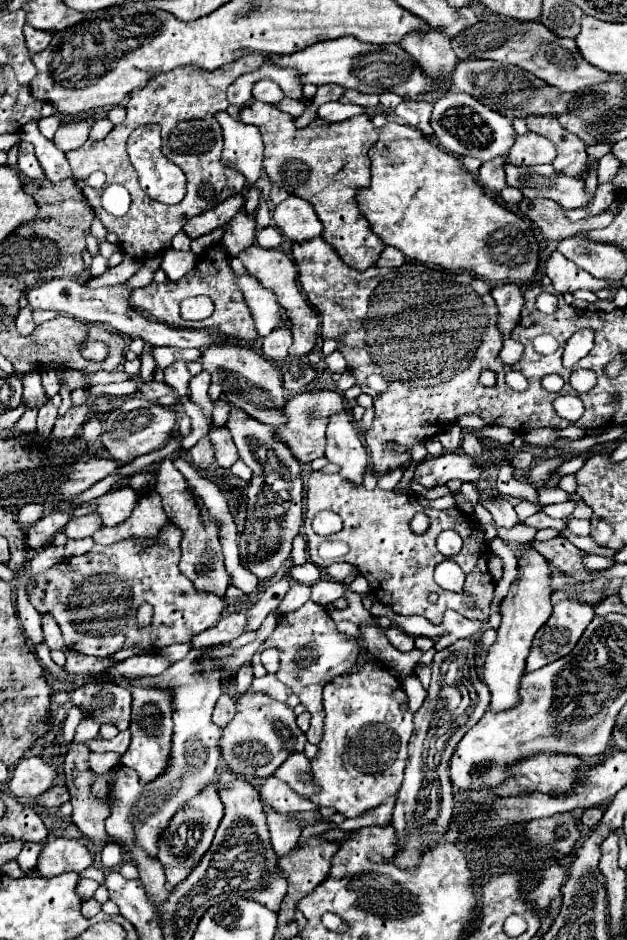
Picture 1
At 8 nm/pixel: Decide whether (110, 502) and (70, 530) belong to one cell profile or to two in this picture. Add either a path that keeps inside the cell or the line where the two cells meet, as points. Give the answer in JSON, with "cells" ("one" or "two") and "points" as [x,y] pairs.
{"cells":"two","points":[[72,517],[84,517],[84,515],[96,512],[102,516],[103,527]]}

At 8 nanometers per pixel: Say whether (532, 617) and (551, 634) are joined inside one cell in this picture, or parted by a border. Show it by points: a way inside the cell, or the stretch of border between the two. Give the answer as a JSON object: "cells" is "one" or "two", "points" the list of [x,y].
{"cells":"two","points":[[527,672],[526,661],[528,660],[534,637],[550,618],[554,603]]}

